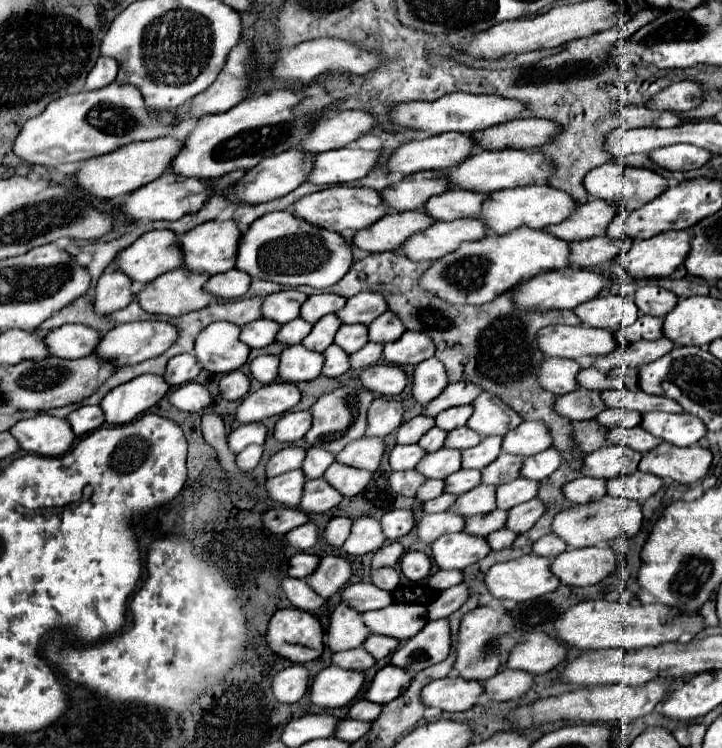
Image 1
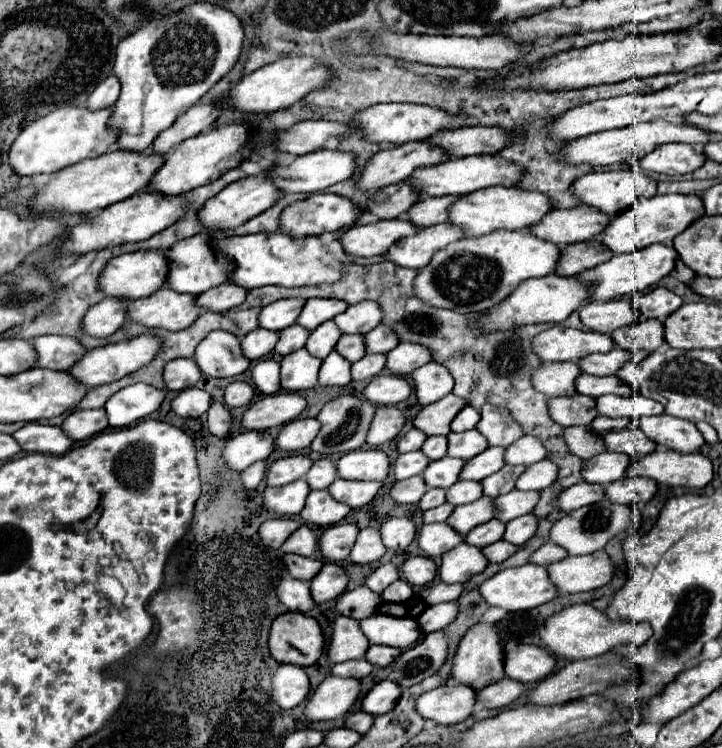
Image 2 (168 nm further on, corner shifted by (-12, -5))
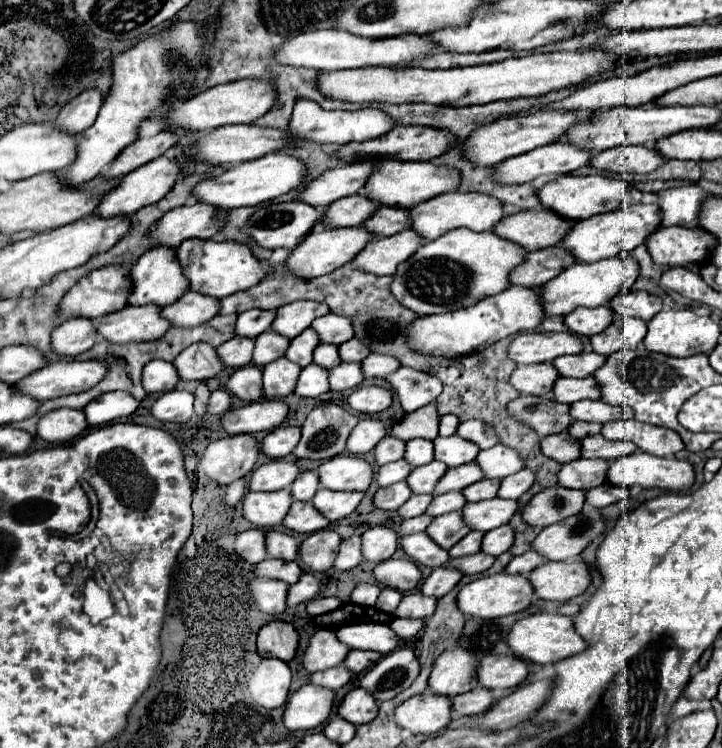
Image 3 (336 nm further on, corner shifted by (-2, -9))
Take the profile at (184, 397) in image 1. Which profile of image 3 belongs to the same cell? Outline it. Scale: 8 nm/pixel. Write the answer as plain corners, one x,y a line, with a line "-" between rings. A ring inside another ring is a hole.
182,390
164,392
152,406
152,416
164,422
188,422
194,414
194,394

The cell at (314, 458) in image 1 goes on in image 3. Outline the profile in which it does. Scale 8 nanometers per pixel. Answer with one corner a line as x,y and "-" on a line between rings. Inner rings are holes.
306,470
294,480
292,496
294,496
294,500
306,502
306,500
312,500
312,496
318,492
318,488
320,488
320,482
318,482
316,470

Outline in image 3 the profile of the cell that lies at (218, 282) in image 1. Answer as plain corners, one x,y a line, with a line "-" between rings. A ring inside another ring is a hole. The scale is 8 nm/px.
186,292
174,304
162,308
162,316
174,326
198,326
218,314
218,300
198,292

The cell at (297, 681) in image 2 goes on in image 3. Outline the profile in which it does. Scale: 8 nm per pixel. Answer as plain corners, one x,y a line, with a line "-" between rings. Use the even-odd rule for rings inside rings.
270,658
262,660
256,674
250,678
248,690
264,708
280,708
286,704
292,684
292,672
286,662

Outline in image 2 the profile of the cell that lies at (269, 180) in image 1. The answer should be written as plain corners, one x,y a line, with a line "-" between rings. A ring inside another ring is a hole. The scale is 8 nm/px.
260,172
258,176
248,176
248,178
242,178
234,184
230,184
218,196
206,200
206,204
202,206
202,210
198,214
198,220
210,232
234,230
236,226
242,226
244,222
248,222
248,218
254,218
256,214
268,210
268,206
272,206
272,202
280,196
284,196
284,194
280,194
278,190
272,190
272,184
264,182
264,172

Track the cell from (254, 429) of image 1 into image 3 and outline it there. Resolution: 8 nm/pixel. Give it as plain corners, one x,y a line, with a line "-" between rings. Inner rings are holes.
250,434
216,440
208,444
202,456
202,470
218,484
230,484
254,468
258,450
258,442

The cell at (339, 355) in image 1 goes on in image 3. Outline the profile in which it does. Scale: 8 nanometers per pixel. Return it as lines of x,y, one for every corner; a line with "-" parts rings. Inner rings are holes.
310,364
302,370
300,378
298,378
298,384
296,384
296,390
294,394
298,396
304,396
304,398
316,398
324,392
328,392
330,388
330,382
328,382
328,370
324,366
318,366
318,364

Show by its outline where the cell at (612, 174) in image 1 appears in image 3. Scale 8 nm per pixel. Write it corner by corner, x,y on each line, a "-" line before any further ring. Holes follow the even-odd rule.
560,176
554,182
544,184
538,192
538,198
544,208
568,218
568,220
586,220
594,214
604,214
642,200
642,192
634,186
624,184
622,180
608,176

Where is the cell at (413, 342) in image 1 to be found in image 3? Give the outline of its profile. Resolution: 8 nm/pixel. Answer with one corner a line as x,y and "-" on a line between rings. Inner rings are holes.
370,354
362,360
362,370
366,378
386,378
386,374
392,374
400,368
400,362
386,354

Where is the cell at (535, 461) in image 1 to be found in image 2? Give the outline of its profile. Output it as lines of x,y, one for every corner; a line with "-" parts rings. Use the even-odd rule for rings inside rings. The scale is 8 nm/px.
546,458
538,464
528,466
522,476
516,482
518,490
544,490
548,484
552,484
556,480
556,466
552,466
552,462

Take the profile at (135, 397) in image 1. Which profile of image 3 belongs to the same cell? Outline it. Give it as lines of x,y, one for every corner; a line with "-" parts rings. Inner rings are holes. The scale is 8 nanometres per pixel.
108,392
102,394
100,398
92,400
86,408
86,420
92,426
102,426
102,424
110,424
118,418
126,418
130,416
136,408
140,406
140,402
126,392

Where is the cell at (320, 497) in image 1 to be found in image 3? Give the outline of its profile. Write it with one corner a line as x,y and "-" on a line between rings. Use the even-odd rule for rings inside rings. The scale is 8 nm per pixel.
298,500
290,506
290,512
284,518
284,526
296,526
296,528
288,528
288,530
304,532
304,534
324,530
324,528
328,528
328,524
330,524
330,520
322,512
318,512
312,506
312,502
298,502

